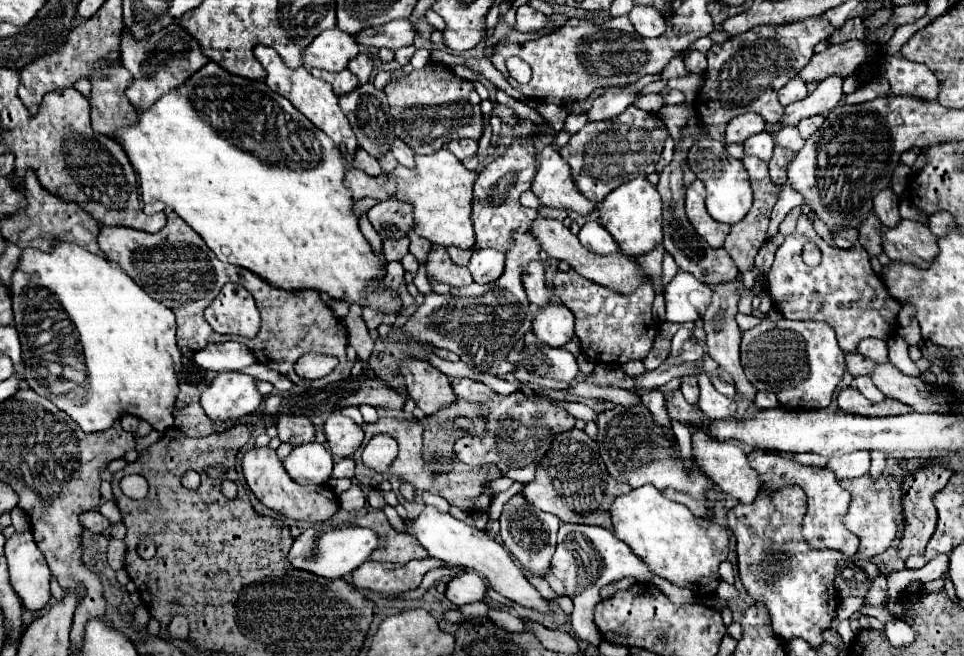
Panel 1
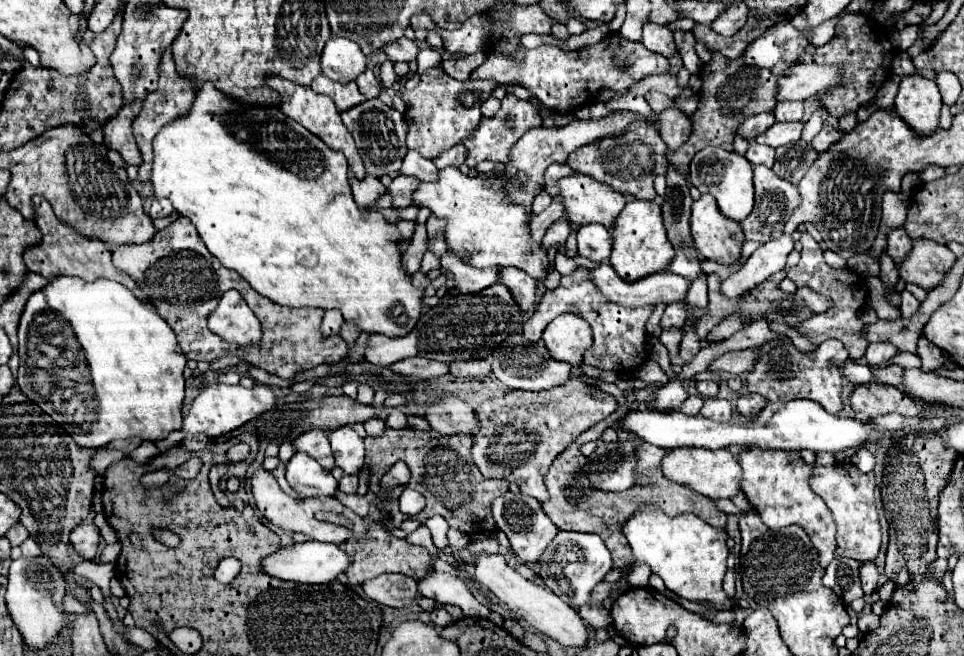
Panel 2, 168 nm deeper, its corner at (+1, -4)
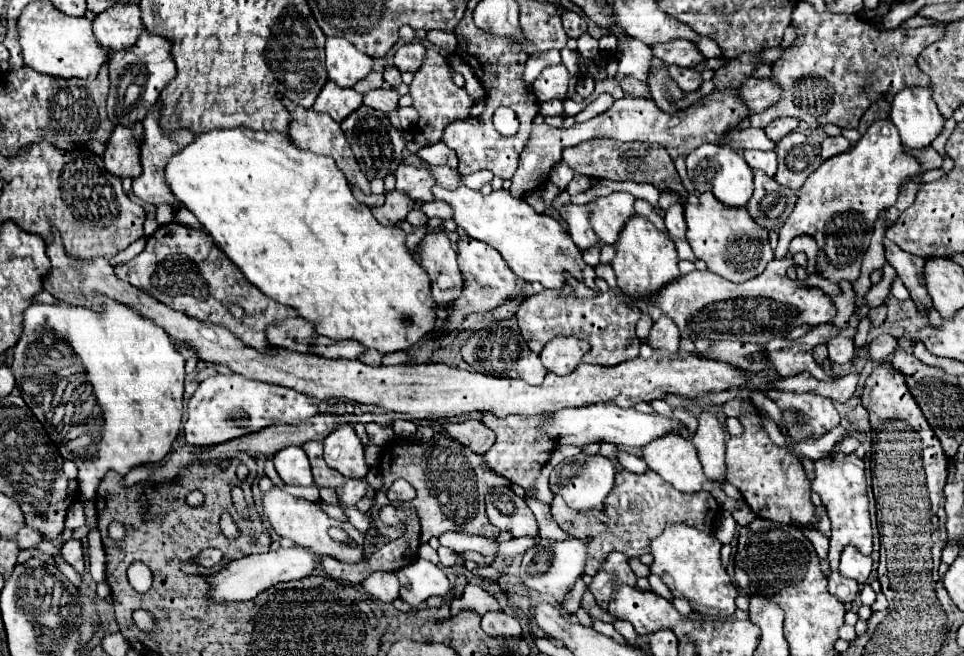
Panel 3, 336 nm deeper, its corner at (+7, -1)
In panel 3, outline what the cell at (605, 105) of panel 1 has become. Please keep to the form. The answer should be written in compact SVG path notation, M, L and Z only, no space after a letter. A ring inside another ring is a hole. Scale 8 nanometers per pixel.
M671 66L669 68L669 74L671 74L671 78L681 86L681 90L685 90L685 92L693 92L693 90L699 90L701 88L701 84L703 84L703 80L701 80L701 72L697 72L697 70L681 70L681 68L677 68L677 66Z

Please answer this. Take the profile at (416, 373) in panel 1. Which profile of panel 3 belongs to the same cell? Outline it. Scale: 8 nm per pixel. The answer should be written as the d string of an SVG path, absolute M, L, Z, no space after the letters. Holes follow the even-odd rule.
M465 420L459 424L449 422L445 424L445 430L453 440L471 448L475 454L485 454L495 442L495 434L479 420Z

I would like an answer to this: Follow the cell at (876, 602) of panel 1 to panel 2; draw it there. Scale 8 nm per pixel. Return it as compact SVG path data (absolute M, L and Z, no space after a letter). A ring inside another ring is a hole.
M863 563L861 565L861 587L867 595L875 593L879 589L879 573L877 573L877 567L873 563Z

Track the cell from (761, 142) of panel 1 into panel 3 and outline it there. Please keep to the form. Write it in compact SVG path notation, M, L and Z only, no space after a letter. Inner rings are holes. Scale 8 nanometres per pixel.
M745 150L743 158L753 170L763 170L767 176L775 176L775 172L777 172L777 154L775 154L775 150L771 150L771 152Z

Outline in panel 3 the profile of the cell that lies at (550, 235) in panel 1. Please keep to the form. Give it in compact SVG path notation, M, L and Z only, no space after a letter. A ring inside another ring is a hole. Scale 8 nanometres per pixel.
M791 258L773 260L763 274L743 284L733 284L713 272L693 270L691 274L681 276L657 292L653 304L677 324L681 338L689 340L707 338L767 344L773 338L787 336L801 324L819 326L831 322L835 318L835 302L831 296L827 296L821 288L799 286L797 282L789 280L789 266Z

